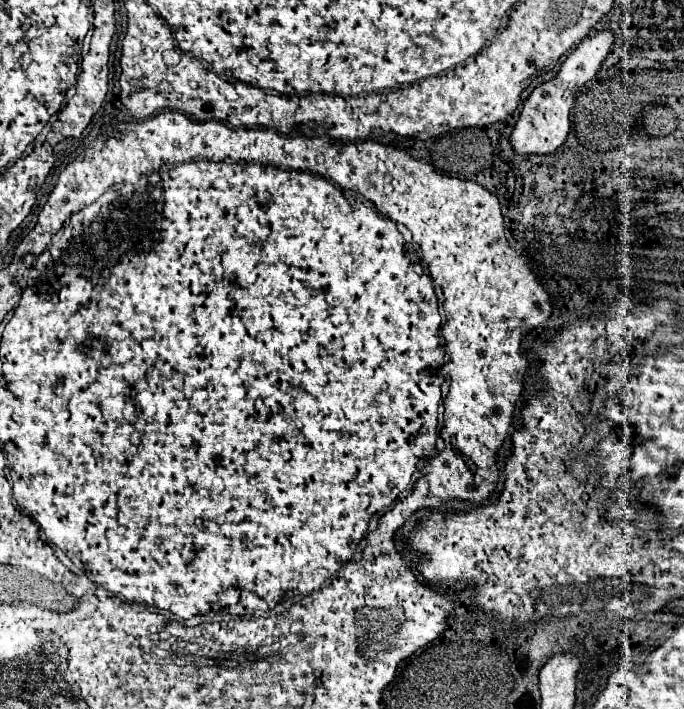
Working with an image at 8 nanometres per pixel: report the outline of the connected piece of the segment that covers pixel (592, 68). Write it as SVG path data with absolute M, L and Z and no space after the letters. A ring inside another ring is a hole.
M608 30L596 32L594 36L586 38L570 56L566 56L558 74L552 80L542 82L540 86L532 90L510 134L510 144L514 154L550 154L564 144L570 132L570 108L572 108L574 96L588 80L596 76L596 70L600 68L606 54L610 52L612 42L614 42L614 36Z

